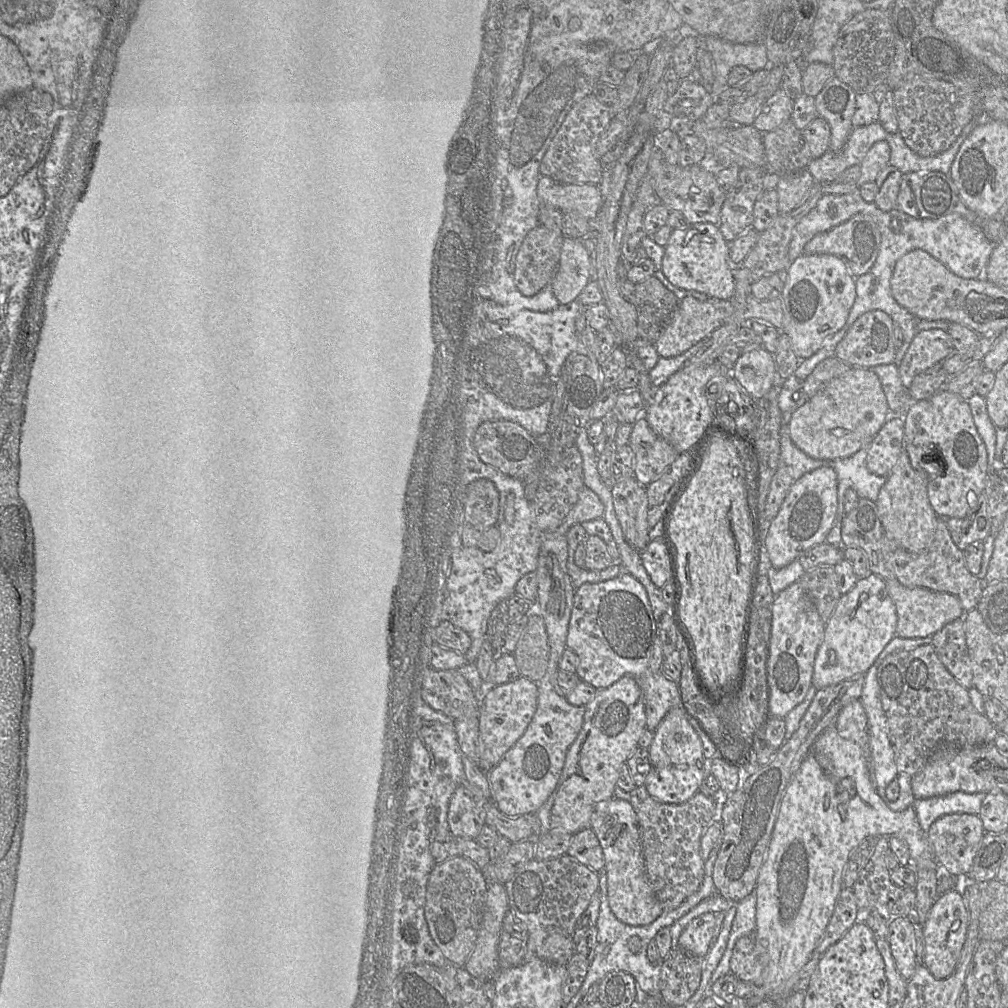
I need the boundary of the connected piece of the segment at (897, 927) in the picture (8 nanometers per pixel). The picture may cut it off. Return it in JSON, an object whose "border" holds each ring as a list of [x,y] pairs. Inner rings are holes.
{"border":[[[897,917],[888,922],[889,943],[896,969],[907,981],[915,974],[915,921],[913,917]]]}

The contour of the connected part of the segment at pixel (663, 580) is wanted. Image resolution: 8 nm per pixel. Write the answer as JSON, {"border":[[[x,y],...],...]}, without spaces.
{"border":[[[660,537],[650,540],[641,551],[641,560],[650,579],[658,588],[662,588],[669,581],[673,583],[671,560]]]}

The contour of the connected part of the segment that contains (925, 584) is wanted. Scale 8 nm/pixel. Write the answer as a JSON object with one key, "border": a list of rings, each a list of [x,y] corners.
{"border":[[[938,518],[933,541],[923,553],[906,550],[886,533],[882,537],[882,550],[901,584],[952,594],[960,600],[965,612],[977,609],[984,589],[984,581],[968,570],[963,551],[954,543],[945,519]]]}

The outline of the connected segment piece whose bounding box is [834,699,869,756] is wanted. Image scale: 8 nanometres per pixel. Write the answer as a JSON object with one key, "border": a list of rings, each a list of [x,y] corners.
{"border":[[[860,700],[848,703],[838,714],[834,723],[839,735],[858,744],[868,756],[868,724],[866,712]]]}

